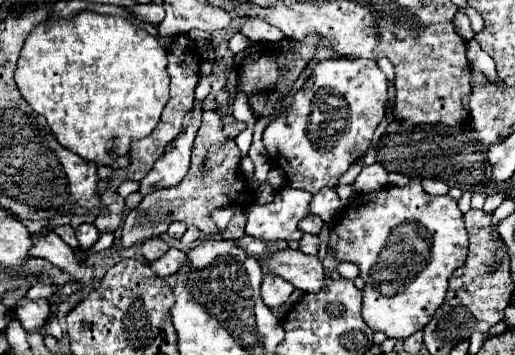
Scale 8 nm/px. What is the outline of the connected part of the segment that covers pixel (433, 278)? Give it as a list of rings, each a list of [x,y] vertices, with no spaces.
[[[413,179],[407,187],[383,187],[375,193],[355,195],[347,203],[339,221],[333,225],[329,245],[339,261],[353,261],[361,271],[361,279],[365,281],[361,307],[363,321],[373,331],[383,331],[387,337],[395,339],[405,339],[423,329],[435,309],[445,301],[449,277],[455,269],[465,265],[469,241],[457,201],[451,195],[427,195],[419,185],[419,179]]]

